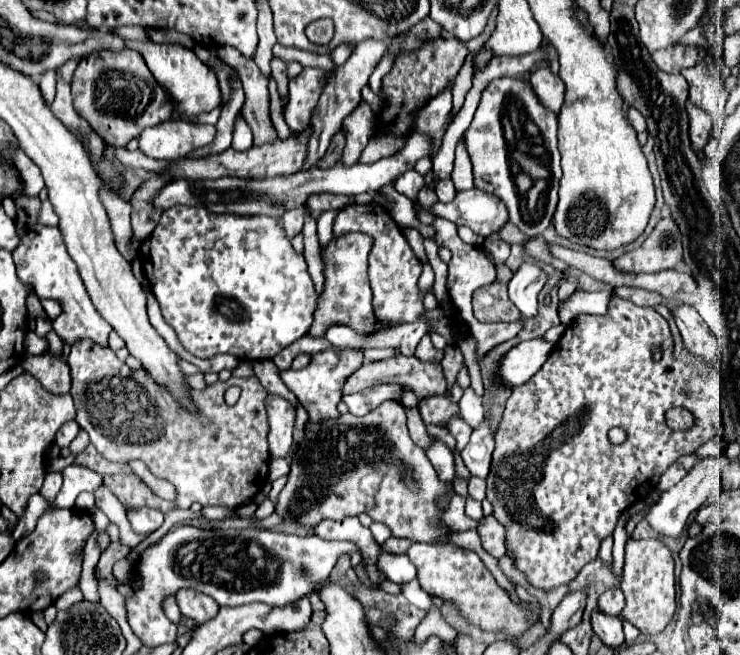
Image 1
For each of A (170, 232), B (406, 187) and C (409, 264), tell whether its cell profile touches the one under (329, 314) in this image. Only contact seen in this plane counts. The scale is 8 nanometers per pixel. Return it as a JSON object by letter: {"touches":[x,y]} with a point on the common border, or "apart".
{"A":{"touches":[313,313]},"B":"apart","C":{"touches":[367,268]}}

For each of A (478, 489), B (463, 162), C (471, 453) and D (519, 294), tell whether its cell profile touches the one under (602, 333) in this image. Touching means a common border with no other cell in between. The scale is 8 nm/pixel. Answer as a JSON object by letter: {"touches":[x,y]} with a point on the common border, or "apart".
{"A":{"touches":[485,488]},"B":"apart","C":{"touches":[491,455]},"D":"apart"}

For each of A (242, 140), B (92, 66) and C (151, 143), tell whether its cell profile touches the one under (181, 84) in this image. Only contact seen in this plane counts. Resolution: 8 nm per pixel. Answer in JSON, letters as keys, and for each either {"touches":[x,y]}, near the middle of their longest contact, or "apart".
{"A":"apart","B":{"touches":[154,77]},"C":{"touches":[183,117]}}

